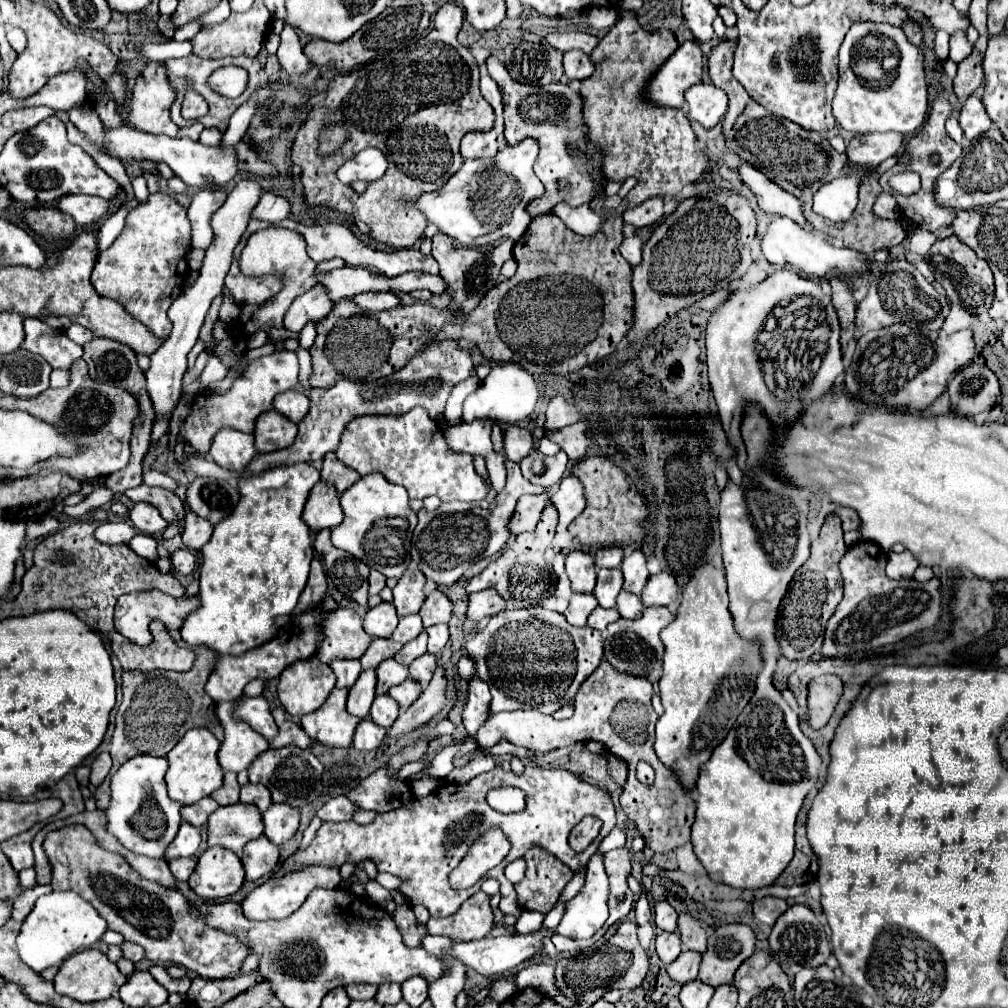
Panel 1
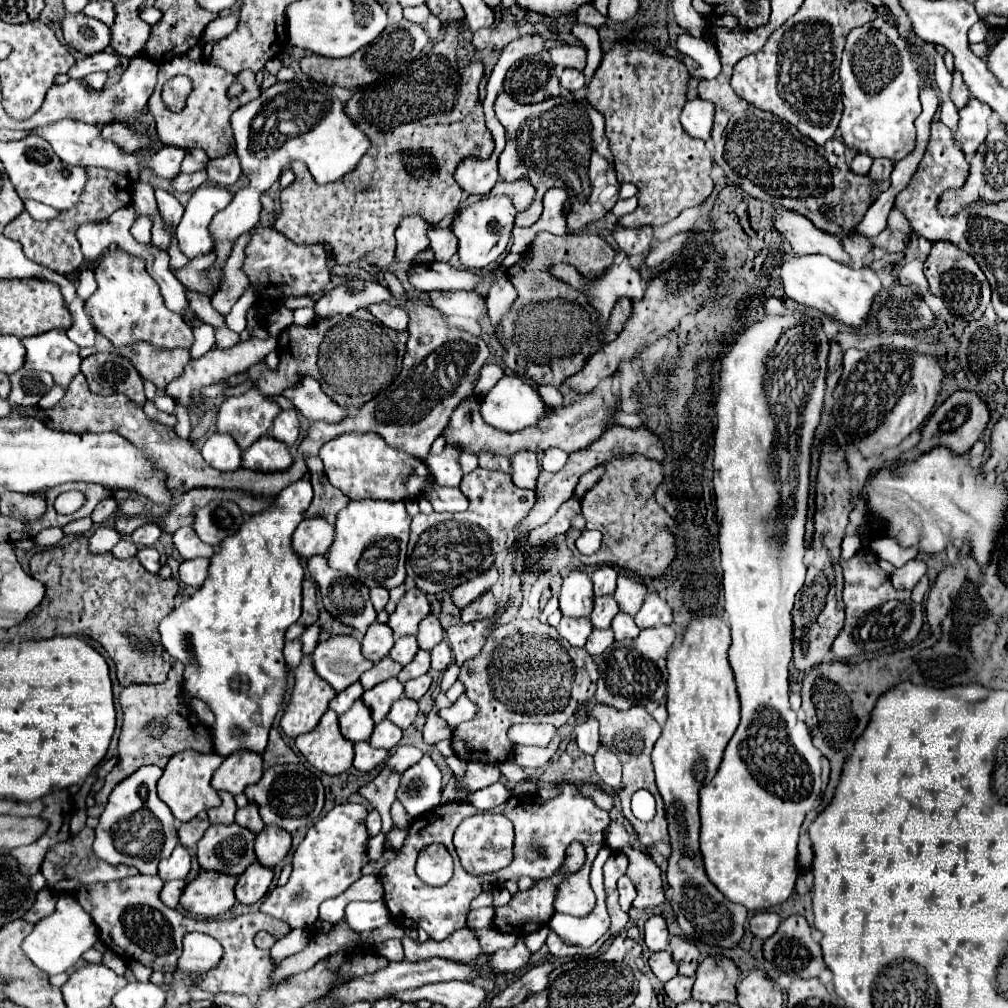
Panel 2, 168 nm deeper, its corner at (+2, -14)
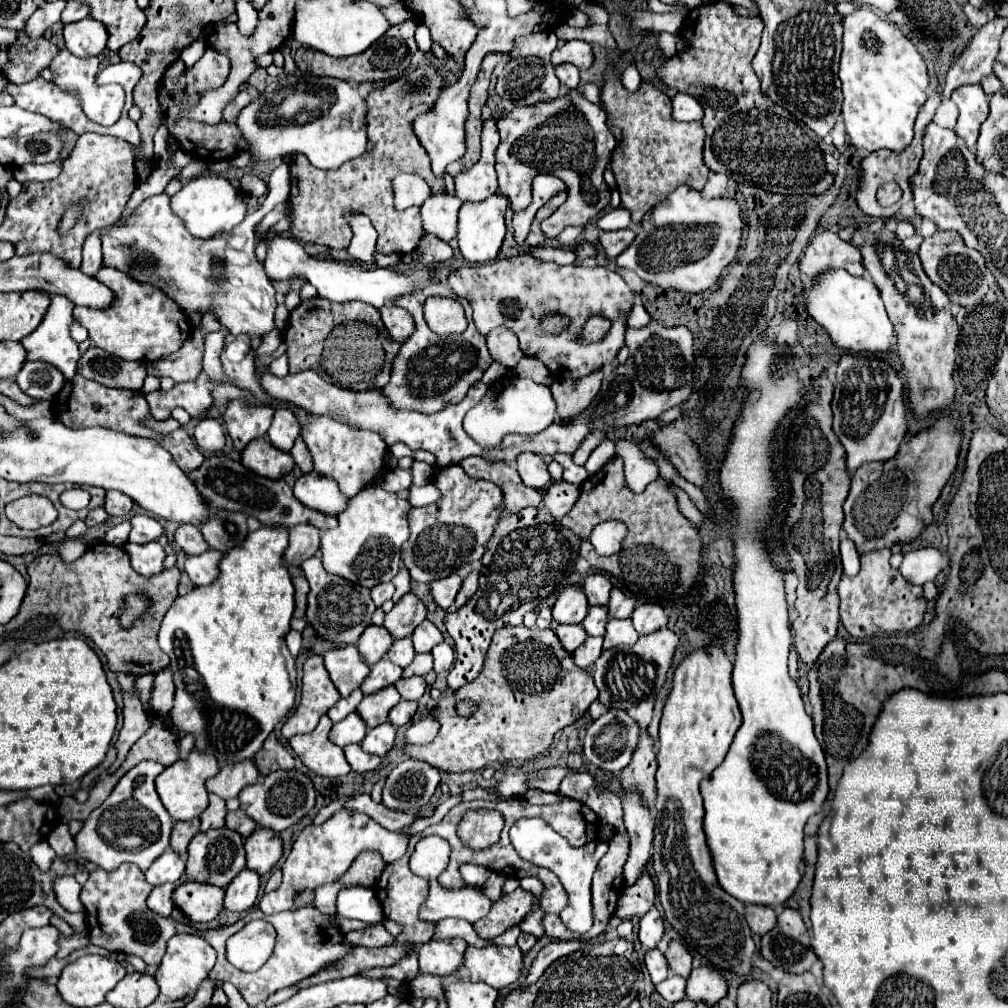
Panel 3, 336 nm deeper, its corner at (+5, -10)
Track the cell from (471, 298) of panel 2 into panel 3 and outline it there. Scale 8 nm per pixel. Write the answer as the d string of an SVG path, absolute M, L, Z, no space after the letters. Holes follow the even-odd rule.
M518 254L490 264L464 266L452 272L448 282L456 296L462 296L470 302L474 310L474 324L480 334L488 334L498 326L506 326L518 336L520 350L526 356L540 358L554 376L558 372L558 378L570 376L572 380L580 380L586 374L604 370L614 362L618 350L624 346L626 318L634 304L634 292L614 270L602 266L558 266L554 262L542 262L530 254ZM546 314L568 316L568 328L558 334L548 334L540 326ZM596 314L612 320L610 334L606 334L606 338L598 344L576 342L584 322Z

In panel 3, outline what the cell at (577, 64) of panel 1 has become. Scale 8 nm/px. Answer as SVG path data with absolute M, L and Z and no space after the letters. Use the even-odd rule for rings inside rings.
M560 64L560 66L556 66L556 76L568 88L578 88L578 84L580 84L578 68L574 64Z

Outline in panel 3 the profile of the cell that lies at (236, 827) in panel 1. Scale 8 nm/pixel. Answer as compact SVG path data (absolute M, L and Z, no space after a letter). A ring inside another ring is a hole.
M216 828L208 832L198 832L188 844L188 860L186 860L186 876L190 882L204 882L218 888L226 888L238 872L246 866L244 840L238 832L230 828Z

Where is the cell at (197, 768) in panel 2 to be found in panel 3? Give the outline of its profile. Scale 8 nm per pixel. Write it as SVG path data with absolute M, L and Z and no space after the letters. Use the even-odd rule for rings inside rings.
M196 750L190 752L186 762L174 762L172 766L164 768L164 772L160 772L156 776L156 790L158 790L158 796L164 804L164 808L168 810L168 814L174 820L198 818L208 806L208 792L204 788L204 782L216 774L218 774L218 762L214 762L214 758L210 758L210 754L198 754Z

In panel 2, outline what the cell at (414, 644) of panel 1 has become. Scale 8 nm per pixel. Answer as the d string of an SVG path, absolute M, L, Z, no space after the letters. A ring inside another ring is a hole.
M419 650L415 654L415 658L407 666L403 666L403 670L397 674L397 678L399 678L399 682L407 682L407 680L423 676L427 672L429 672L429 652Z

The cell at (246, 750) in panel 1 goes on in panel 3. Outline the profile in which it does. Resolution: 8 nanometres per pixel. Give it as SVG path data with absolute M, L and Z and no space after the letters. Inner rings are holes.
M252 760L238 762L234 766L224 766L214 778L206 782L206 790L210 794L220 796L222 800L236 798L242 788L254 784L258 780L258 770Z

